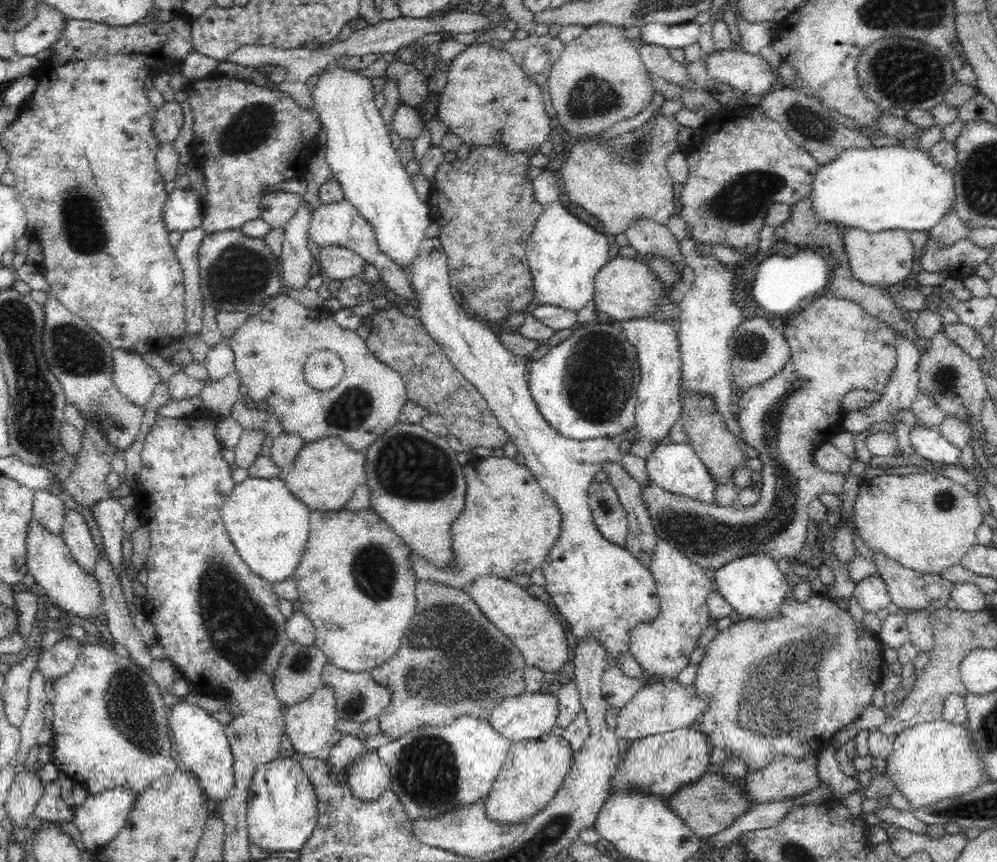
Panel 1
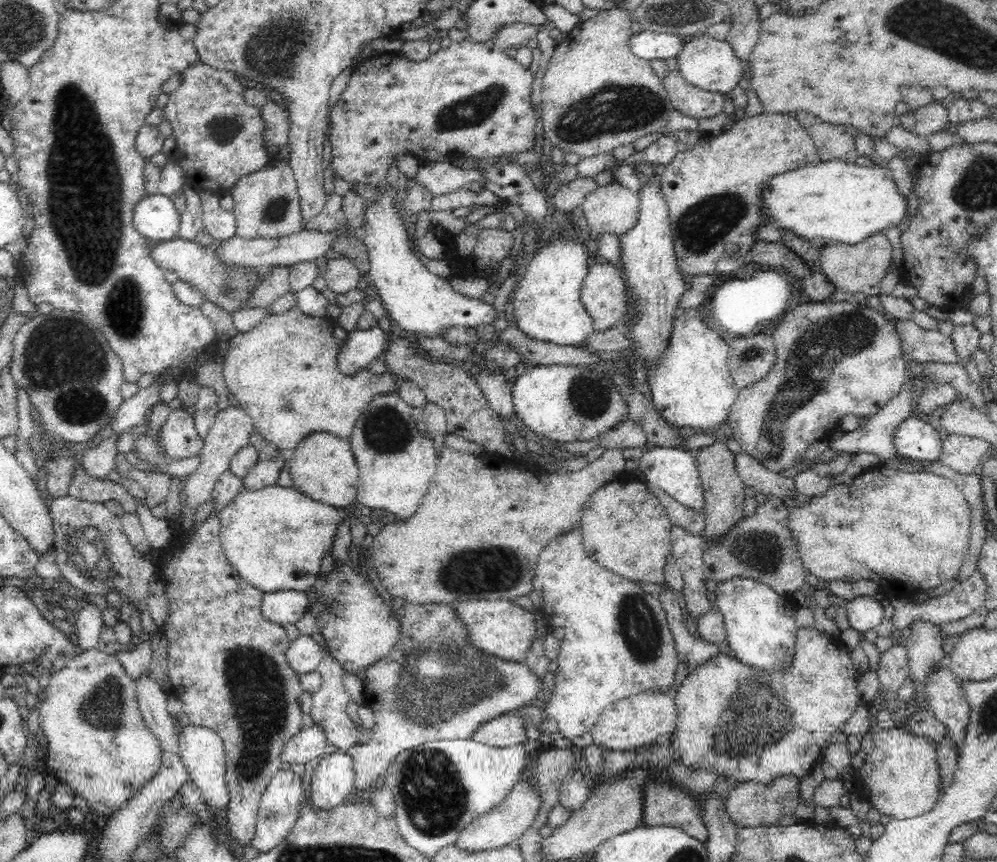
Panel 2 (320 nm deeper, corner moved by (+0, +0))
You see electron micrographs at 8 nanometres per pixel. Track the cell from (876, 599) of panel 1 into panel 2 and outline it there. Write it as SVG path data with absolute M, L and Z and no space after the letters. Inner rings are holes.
M864 591L856 593L846 605L846 619L851 633L859 635L876 628L882 622L884 610L879 601L864 595Z

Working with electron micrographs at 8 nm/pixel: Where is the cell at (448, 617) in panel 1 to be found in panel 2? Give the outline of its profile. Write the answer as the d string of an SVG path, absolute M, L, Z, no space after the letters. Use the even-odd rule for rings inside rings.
M398 597L391 598L390 602L400 625L400 636L388 656L367 668L366 682L363 683L364 704L374 713L372 736L366 744L360 742L346 752L353 761L356 792L372 790L383 783L390 764L401 752L439 739L469 740L490 719L538 702L538 692L542 690L542 679L525 663L497 659L474 649L468 641L464 623L456 617L451 604L413 605Z

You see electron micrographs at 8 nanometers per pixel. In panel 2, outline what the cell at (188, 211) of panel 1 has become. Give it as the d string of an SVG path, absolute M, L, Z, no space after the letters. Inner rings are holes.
M156 193L136 202L133 214L134 229L151 242L170 240L179 233L179 216L172 199Z

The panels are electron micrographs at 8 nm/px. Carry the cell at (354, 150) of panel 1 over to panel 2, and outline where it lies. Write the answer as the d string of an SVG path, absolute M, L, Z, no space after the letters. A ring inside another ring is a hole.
M381 186L385 195L378 197L371 208L365 210L366 222L362 240L370 255L370 278L378 291L379 301L391 322L396 322L406 333L426 338L443 338L452 327L491 325L498 314L494 307L481 300L468 299L457 294L446 279L436 277L414 257L411 240L404 221L399 218L398 205L394 203L396 188Z

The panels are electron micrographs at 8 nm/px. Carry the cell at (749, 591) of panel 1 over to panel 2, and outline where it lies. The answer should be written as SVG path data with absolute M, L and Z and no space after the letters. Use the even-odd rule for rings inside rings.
M734 577L717 583L713 607L720 611L725 628L724 648L730 656L756 671L783 671L795 655L796 610L788 597L780 597L768 585Z

